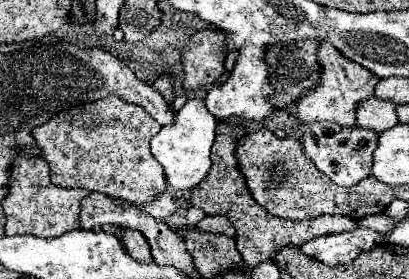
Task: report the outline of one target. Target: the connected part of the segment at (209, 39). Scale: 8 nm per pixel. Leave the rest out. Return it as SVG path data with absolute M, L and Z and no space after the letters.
M211 29L197 31L189 37L189 43L181 49L185 91L197 91L201 87L213 85L221 77L227 55L223 43L225 35Z

